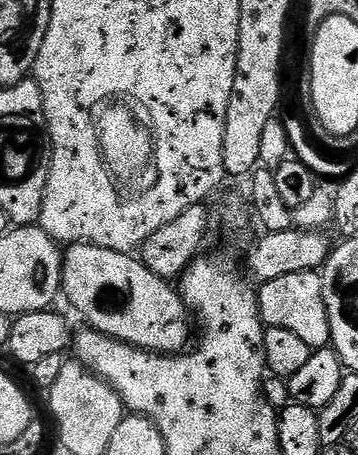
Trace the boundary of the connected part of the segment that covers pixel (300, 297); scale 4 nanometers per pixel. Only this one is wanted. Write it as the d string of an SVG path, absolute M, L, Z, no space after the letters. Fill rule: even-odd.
M318 270L286 273L285 277L264 282L258 288L259 317L267 327L289 329L312 349L331 346L329 313L325 309L323 277Z

